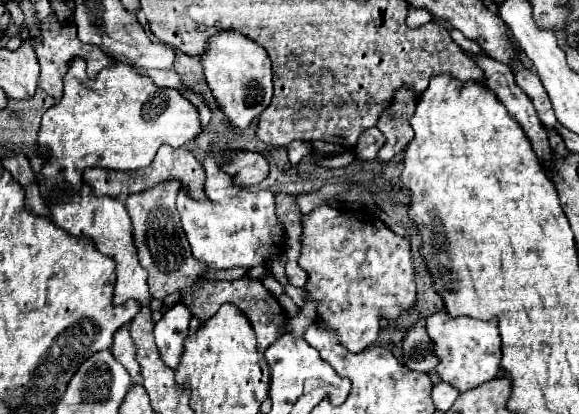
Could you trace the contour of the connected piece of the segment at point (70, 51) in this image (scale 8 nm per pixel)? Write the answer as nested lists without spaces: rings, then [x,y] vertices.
[[[45,18],[41,22],[41,30],[43,30],[43,40],[37,42],[33,38],[33,48],[37,50],[37,58],[39,58],[39,64],[41,64],[41,76],[39,76],[39,86],[51,94],[55,100],[61,98],[63,94],[63,76],[67,74],[69,70],[69,62],[79,56],[87,62],[87,74],[93,78],[101,68],[109,66],[113,62],[113,58],[109,58],[103,50],[99,50],[97,46],[91,46],[91,44],[83,44],[79,38],[77,38],[77,28],[73,22],[59,22],[57,18]]]

